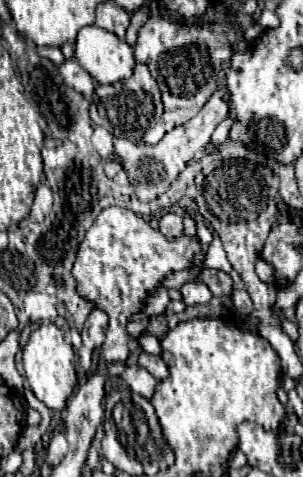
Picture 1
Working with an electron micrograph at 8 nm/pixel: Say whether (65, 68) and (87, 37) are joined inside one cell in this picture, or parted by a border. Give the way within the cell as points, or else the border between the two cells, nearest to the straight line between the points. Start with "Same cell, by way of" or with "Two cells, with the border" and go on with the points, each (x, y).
Two cells, with the border (76, 59), (78, 64), (95, 79), (96, 84)

